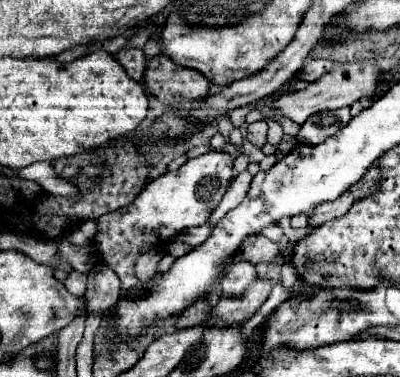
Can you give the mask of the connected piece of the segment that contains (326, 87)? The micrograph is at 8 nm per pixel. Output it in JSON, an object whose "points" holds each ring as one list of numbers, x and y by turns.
{"points":[[369,61,335,63,335,67,329,73,325,73,315,83,309,83,307,89,295,91,295,93,289,93,289,95,283,95,281,99,273,101,271,105,275,109,279,109,283,115,287,115,289,119,293,119,297,123,305,123,305,119,309,115,313,115,313,113,319,113,319,111,325,111,325,109,347,107,347,105,353,105,355,101,359,101,363,97,373,97,377,85,379,85,379,79,381,79,379,67,375,67]]}

